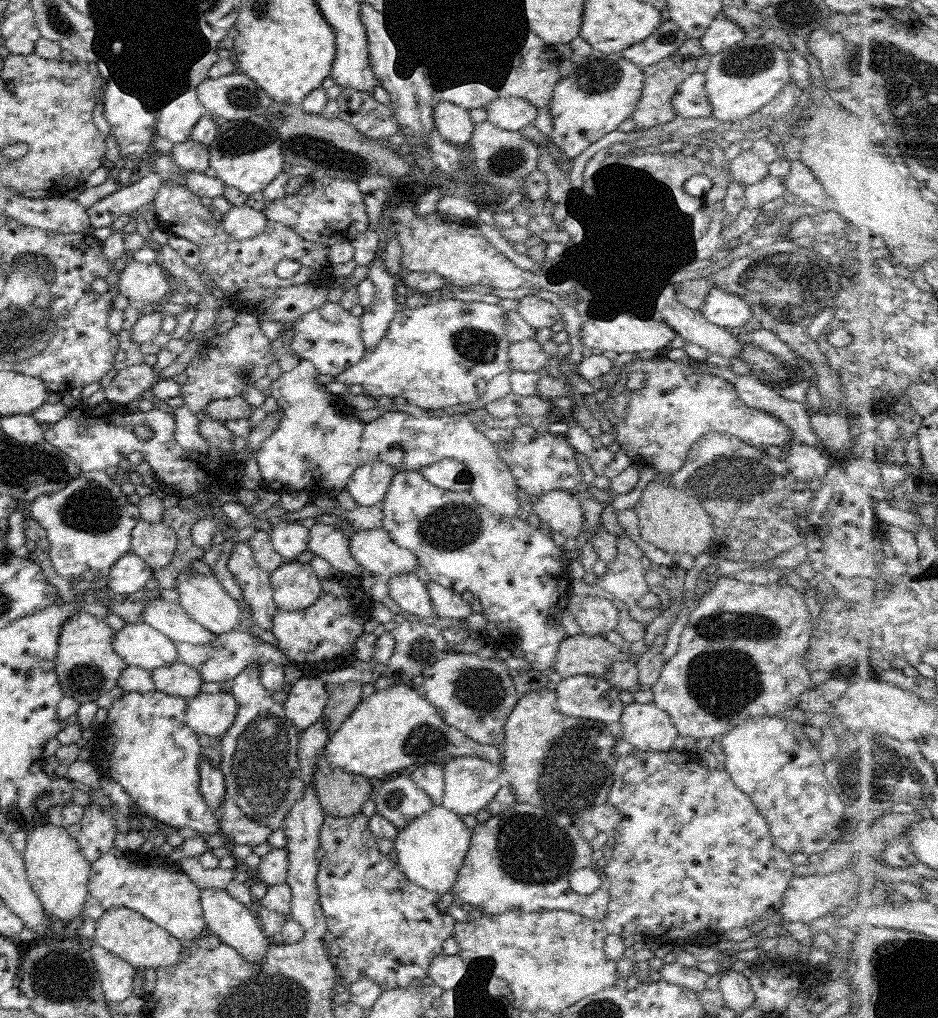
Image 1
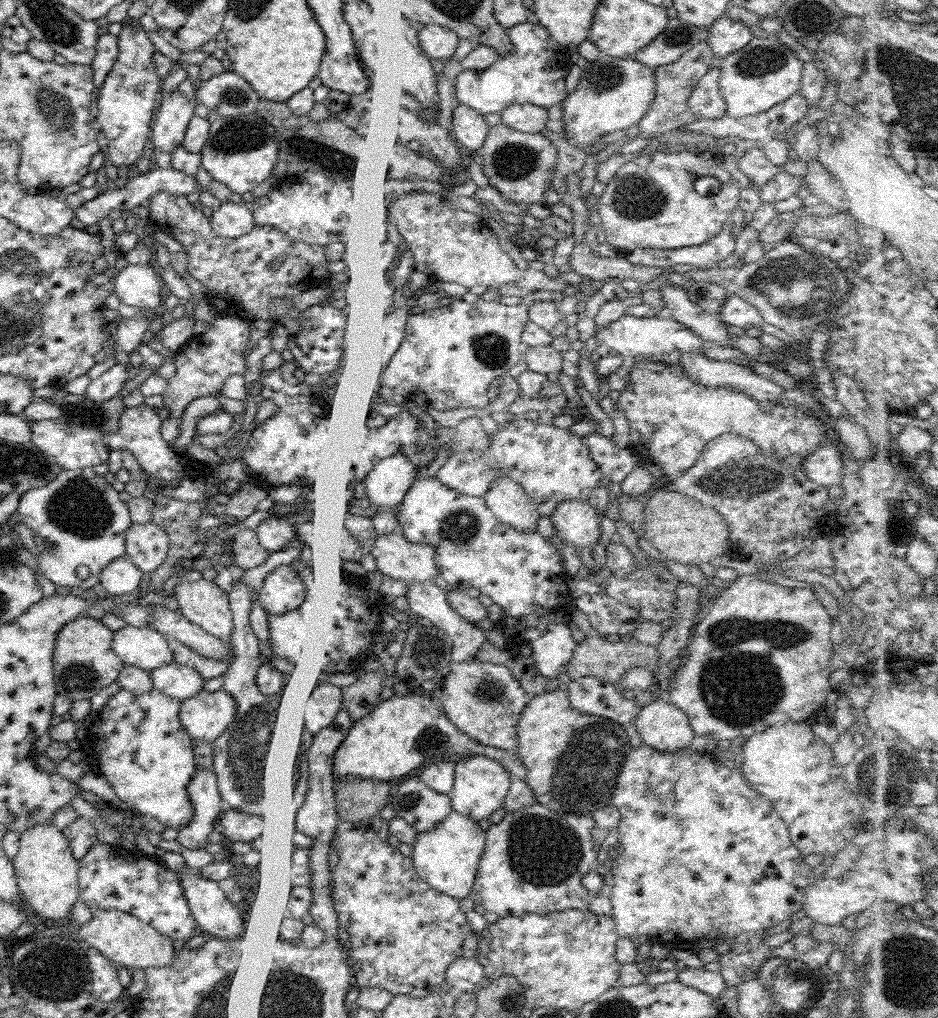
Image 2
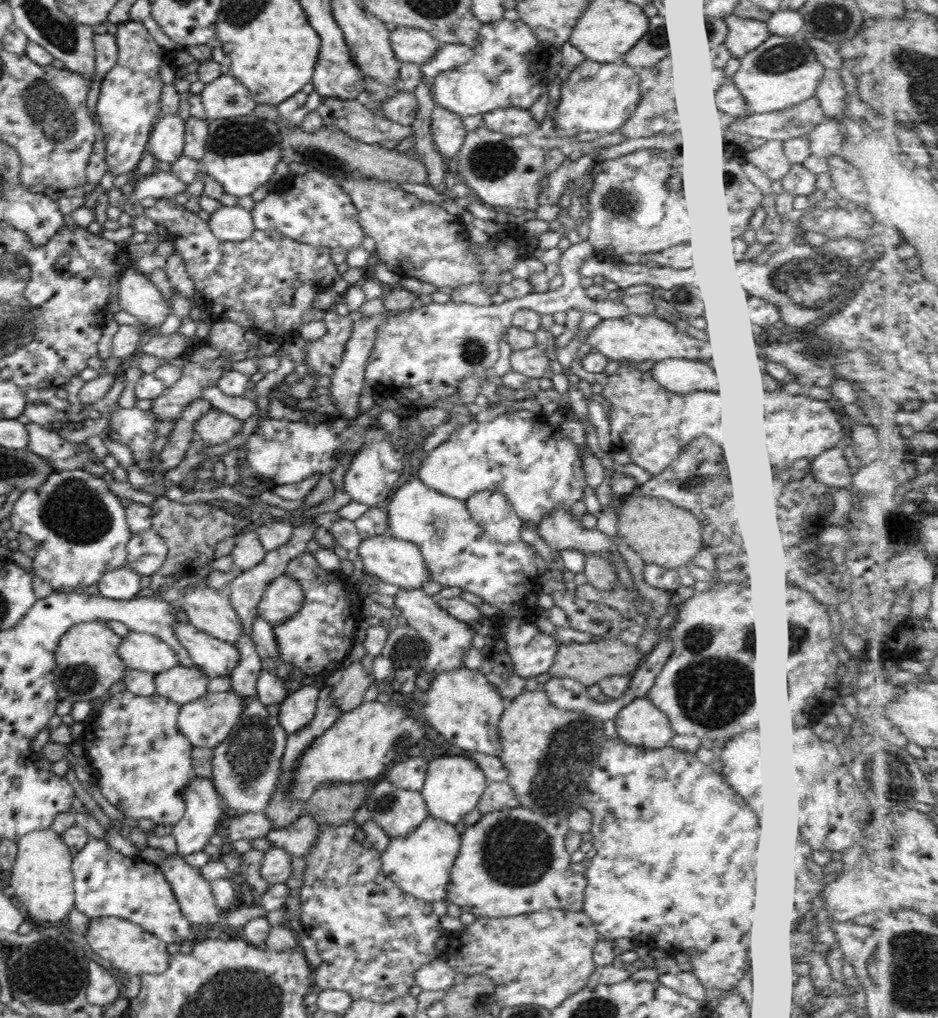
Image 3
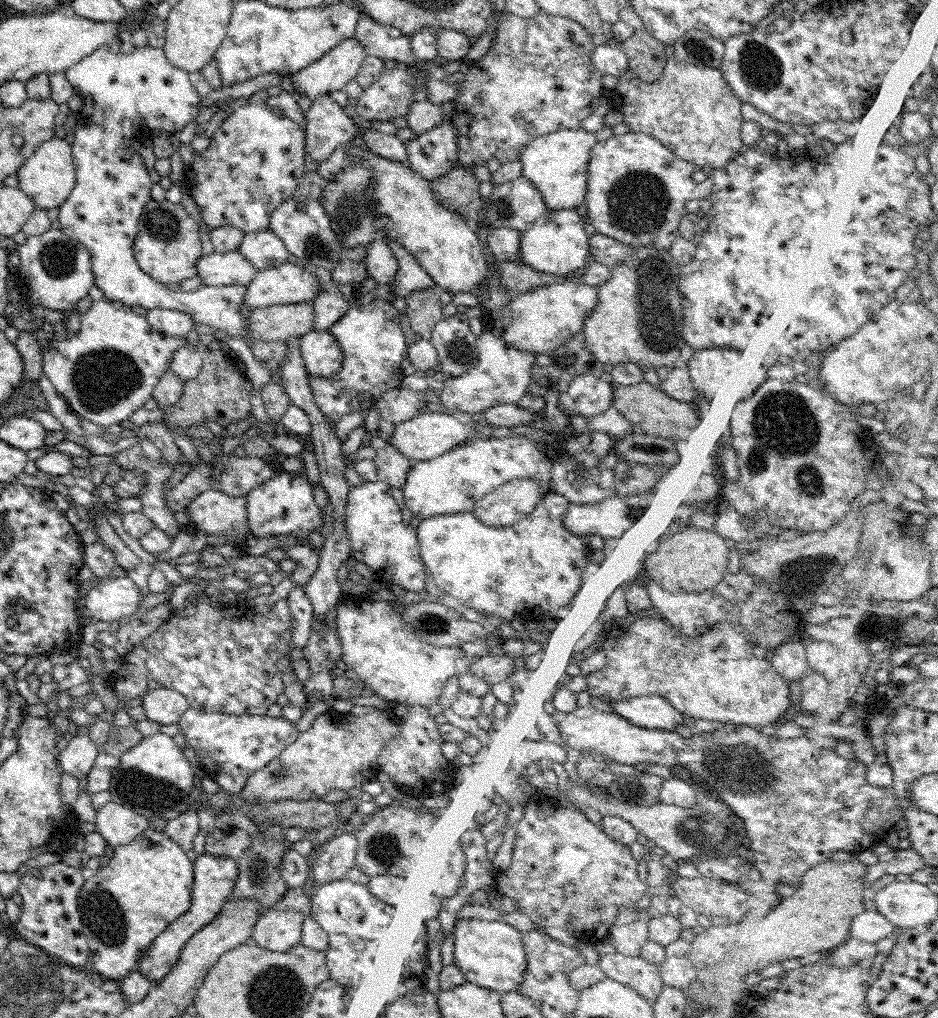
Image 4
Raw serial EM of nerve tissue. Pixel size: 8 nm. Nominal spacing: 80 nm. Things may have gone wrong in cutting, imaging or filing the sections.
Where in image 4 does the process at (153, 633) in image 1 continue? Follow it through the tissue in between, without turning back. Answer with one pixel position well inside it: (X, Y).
(221, 268)

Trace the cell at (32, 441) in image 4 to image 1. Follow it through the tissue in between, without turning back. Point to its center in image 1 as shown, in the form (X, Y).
(24, 429)

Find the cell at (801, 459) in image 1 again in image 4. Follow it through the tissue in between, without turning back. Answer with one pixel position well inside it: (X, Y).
(789, 661)

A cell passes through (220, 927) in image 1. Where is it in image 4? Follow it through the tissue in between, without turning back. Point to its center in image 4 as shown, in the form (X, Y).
(334, 71)

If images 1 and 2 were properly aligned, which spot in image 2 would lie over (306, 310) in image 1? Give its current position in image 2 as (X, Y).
(289, 308)

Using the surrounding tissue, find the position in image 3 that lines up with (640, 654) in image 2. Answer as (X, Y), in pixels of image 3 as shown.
(611, 654)

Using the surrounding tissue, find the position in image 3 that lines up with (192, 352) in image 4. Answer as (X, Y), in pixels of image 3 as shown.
(153, 566)

